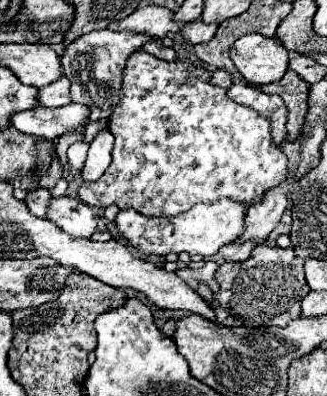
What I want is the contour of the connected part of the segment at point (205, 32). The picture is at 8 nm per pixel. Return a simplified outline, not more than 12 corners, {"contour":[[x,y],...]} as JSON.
{"contour":[[202,21],[184,25],[180,33],[188,43],[210,41],[218,25]]}

